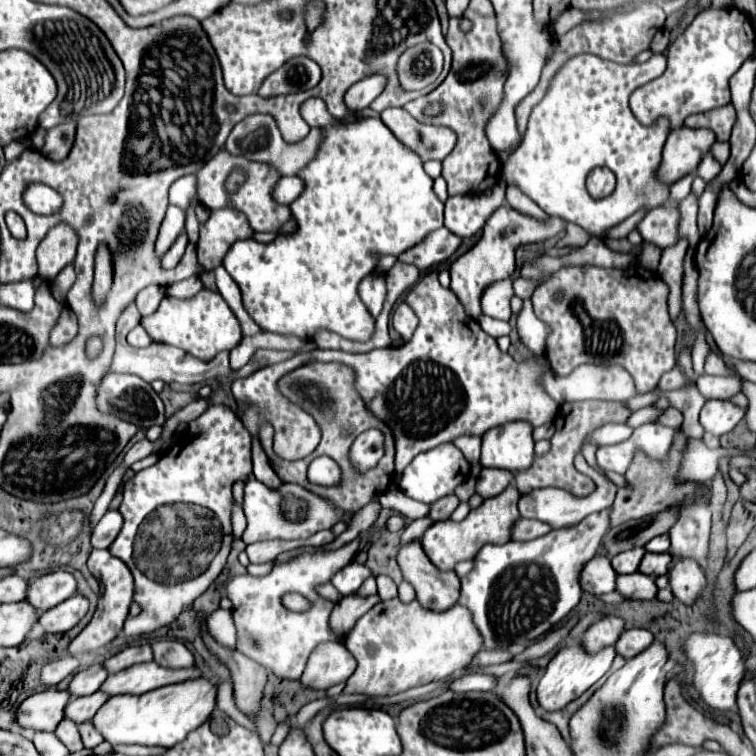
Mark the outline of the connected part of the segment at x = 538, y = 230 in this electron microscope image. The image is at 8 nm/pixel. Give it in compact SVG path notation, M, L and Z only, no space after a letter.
M500 206L494 216L490 216L490 220L484 226L484 234L478 240L478 244L474 248L470 248L466 254L462 254L449 266L450 273L450 289L458 296L462 306L466 308L466 312L478 320L482 314L480 308L480 298L482 292L500 280L506 280L514 274L514 252L518 246L522 244L530 244L530 242L542 242L546 238L552 238L556 234L560 234L564 230L564 220L558 218L550 218L548 222L538 222L534 218L522 216L520 212L508 208L508 206Z

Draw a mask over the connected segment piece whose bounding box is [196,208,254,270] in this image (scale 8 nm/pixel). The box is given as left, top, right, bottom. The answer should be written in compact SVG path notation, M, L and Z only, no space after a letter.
M230 208L212 210L210 218L200 224L198 240L198 262L204 270L214 270L222 264L222 258L234 244L234 240L250 238L254 232L242 216L242 212L232 212Z

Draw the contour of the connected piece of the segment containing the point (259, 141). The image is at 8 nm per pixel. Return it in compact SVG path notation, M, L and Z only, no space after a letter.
M252 114L252 116L244 118L242 122L238 122L232 128L224 150L232 156L246 156L248 160L264 162L268 166L274 166L282 176L294 176L306 160L314 158L314 152L318 148L318 140L320 140L318 132L312 132L308 138L304 138L296 144L288 144L288 142L284 142L284 138L280 134L280 128L278 128L276 120L270 114Z

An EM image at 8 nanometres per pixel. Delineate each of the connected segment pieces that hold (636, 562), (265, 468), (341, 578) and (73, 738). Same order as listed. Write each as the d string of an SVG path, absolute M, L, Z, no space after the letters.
M634 548L634 550L620 552L612 558L612 568L616 570L616 574L632 574L632 572L638 570L644 554L646 554L644 548Z
M258 438L252 440L252 460L254 460L254 476L256 476L256 480L260 480L262 484L266 484L272 490L278 490L282 486L282 482L278 480L278 476L274 474L266 454L262 452L262 446L260 446Z
M350 562L346 568L342 568L340 572L336 572L334 576L334 588L342 594L342 596L350 596L354 594L360 584L370 576L372 572L362 566L362 564L356 564L356 562Z
M68 718L62 720L62 724L58 724L56 736L66 744L66 748L70 752L80 752L84 748L82 738L80 738L80 732L78 732L78 724L72 722L72 720L68 720Z

